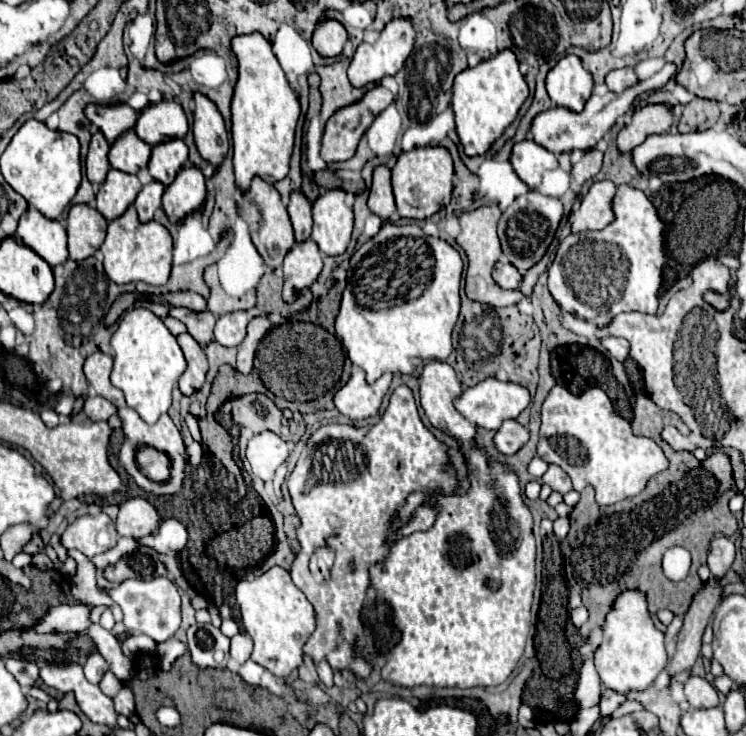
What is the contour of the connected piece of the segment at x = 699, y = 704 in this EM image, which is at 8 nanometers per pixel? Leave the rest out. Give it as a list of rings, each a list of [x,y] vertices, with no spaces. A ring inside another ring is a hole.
[[[690,676],[684,682],[684,694],[692,708],[712,708],[718,706],[718,692],[714,686],[700,676]]]

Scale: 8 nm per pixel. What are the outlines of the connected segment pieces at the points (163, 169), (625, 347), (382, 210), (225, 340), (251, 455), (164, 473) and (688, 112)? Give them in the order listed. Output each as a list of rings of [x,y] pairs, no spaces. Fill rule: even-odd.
[[[172,138],[152,146],[152,156],[148,162],[148,172],[154,180],[160,180],[164,186],[172,182],[182,164],[188,162],[188,146],[182,138]]]
[[[602,338],[602,346],[618,360],[626,362],[630,358],[630,342],[622,338]]]
[[[376,166],[374,168],[374,182],[372,182],[372,188],[370,188],[368,208],[384,220],[388,220],[396,212],[388,166]]]
[[[230,312],[216,320],[214,328],[214,340],[222,346],[240,346],[246,334],[248,314],[246,312]]]
[[[270,430],[252,436],[246,446],[246,458],[252,466],[252,472],[262,480],[272,480],[276,468],[286,460],[288,454],[288,444]]]
[[[138,446],[136,450],[136,462],[140,470],[154,482],[166,482],[170,478],[170,460],[166,454],[150,448],[150,446]]]
[[[694,98],[684,106],[684,112],[678,120],[678,130],[680,132],[697,132],[711,129],[721,115],[718,102],[714,100],[704,100],[704,98]]]

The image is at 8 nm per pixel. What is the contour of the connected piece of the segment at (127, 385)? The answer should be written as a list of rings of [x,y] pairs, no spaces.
[[[132,308],[122,316],[110,346],[114,356],[112,384],[124,392],[128,408],[136,410],[144,422],[154,424],[160,414],[168,412],[172,390],[178,384],[180,374],[186,370],[186,360],[176,338],[154,312],[148,308]]]

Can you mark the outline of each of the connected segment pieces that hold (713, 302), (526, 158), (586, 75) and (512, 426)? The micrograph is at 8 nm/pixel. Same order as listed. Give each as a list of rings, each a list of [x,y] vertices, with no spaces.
[[[708,291],[704,295],[704,300],[718,311],[726,310],[730,304],[730,297],[723,295],[711,295],[711,291]]]
[[[530,138],[514,144],[510,162],[512,162],[518,178],[522,182],[526,182],[532,190],[536,190],[540,186],[546,170],[558,168],[556,156],[550,150],[546,150],[544,146],[530,140]]]
[[[568,54],[548,72],[546,88],[554,106],[580,112],[592,94],[594,78],[576,54]]]
[[[506,420],[506,422],[496,430],[492,442],[494,442],[498,454],[502,454],[502,456],[512,456],[512,454],[516,454],[516,452],[528,442],[528,438],[530,438],[530,434],[528,434],[528,430],[526,430],[520,422],[516,422],[516,420]]]

